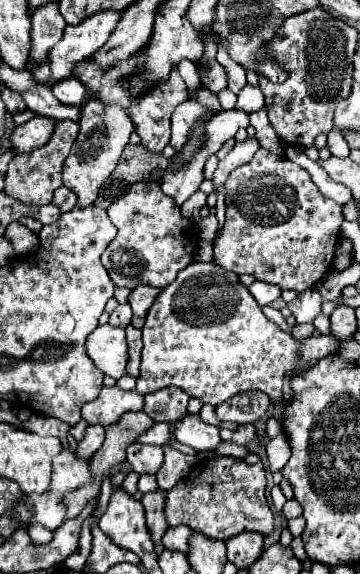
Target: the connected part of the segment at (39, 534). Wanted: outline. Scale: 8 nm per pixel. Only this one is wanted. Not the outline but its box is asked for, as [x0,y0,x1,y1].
[28,525,52,545]

